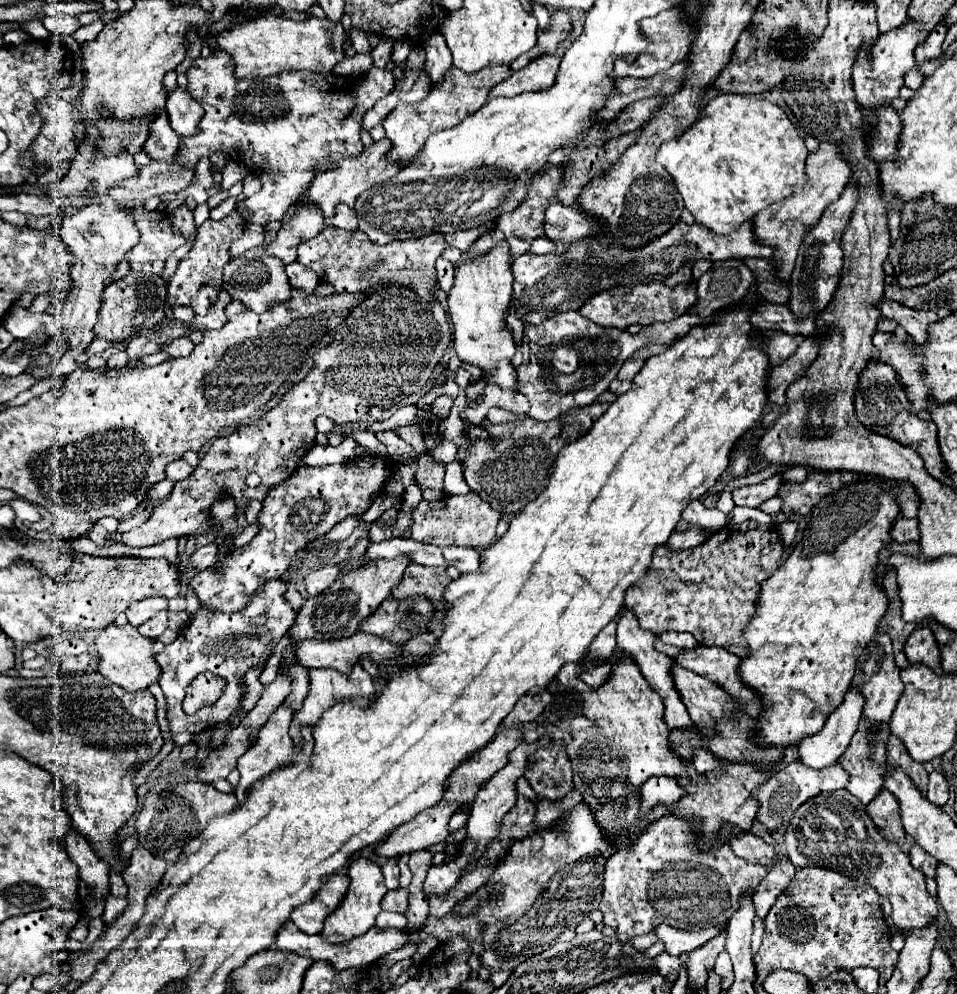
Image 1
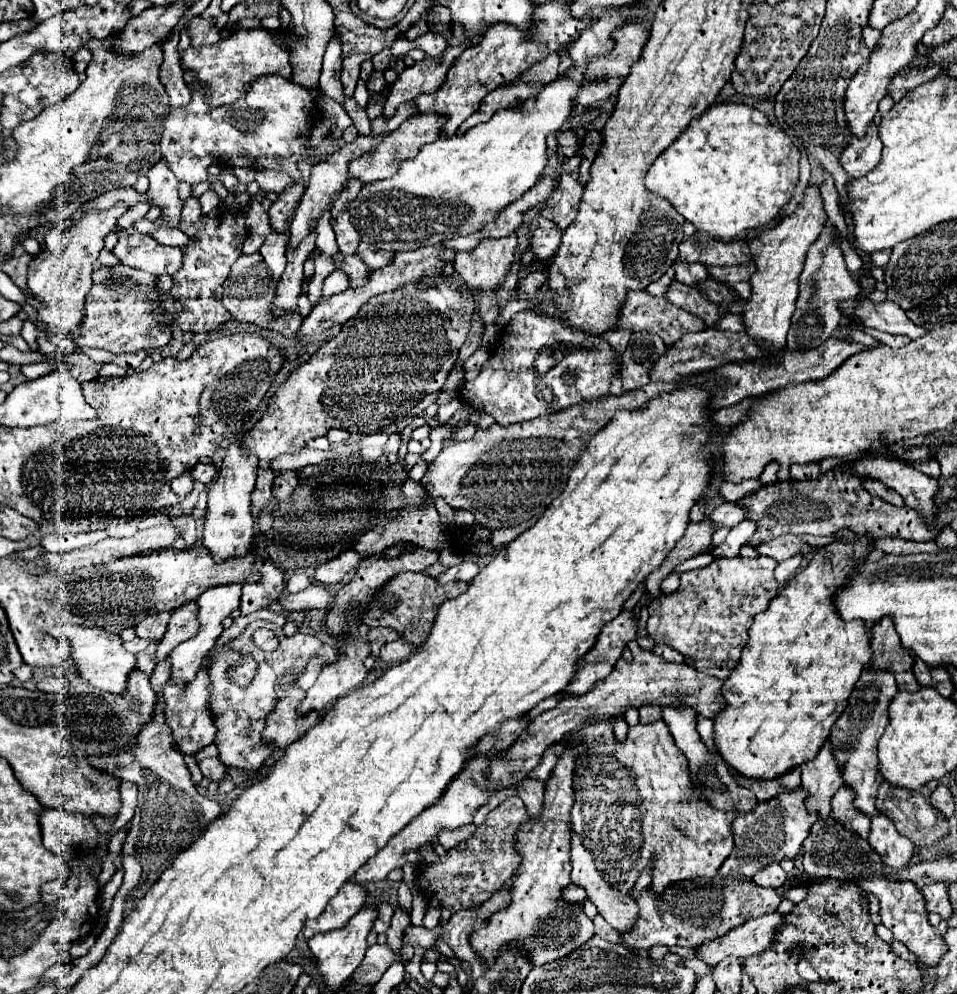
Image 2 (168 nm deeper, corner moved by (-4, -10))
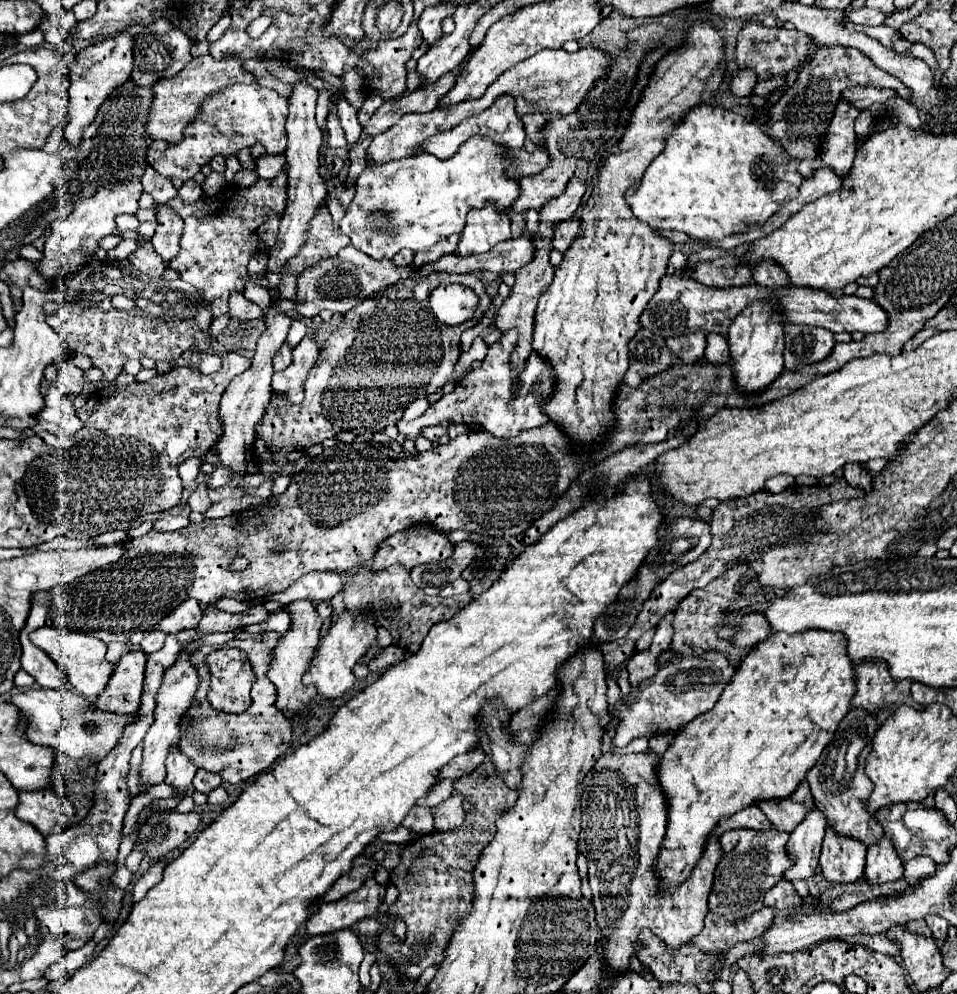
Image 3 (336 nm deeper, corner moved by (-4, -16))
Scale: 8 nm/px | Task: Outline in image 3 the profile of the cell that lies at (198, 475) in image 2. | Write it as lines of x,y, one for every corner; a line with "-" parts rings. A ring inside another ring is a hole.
218,466
218,468
214,468
214,472
208,476
206,484
208,484
210,488
220,488
220,486
224,486
224,484
228,482
228,478
230,478
230,470

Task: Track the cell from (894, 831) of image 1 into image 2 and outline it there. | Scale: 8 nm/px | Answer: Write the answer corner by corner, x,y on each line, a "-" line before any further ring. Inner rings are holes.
876,814
870,818
870,822
868,844
882,858
882,862
896,870
908,866
914,856
914,844
908,838
902,838
902,834
894,830
894,824
884,814

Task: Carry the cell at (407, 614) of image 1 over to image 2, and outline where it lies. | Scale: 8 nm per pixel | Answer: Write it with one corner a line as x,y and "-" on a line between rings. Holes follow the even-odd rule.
370,628
368,630
368,642
372,644
372,656
378,656
380,648
392,640
396,640
400,634
392,628

